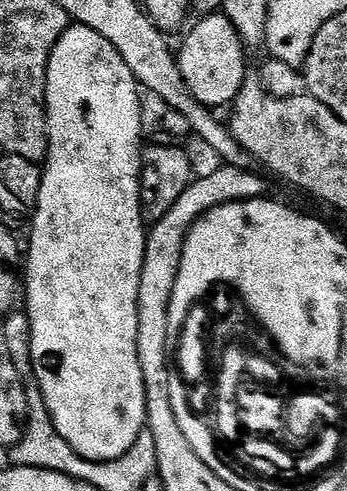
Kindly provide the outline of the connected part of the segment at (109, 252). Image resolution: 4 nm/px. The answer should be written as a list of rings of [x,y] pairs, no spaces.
[[[70,24],[65,29],[59,40],[55,43],[51,55],[49,56],[49,66],[47,67],[47,75],[45,76],[45,124],[49,135],[49,152],[45,154],[43,172],[41,174],[41,186],[39,187],[39,195],[37,196],[37,205],[33,208],[31,214],[31,222],[33,226],[29,229],[29,254],[25,257],[25,285],[23,281],[23,291],[25,287],[25,306],[23,312],[28,317],[29,330],[27,332],[27,347],[29,343],[29,361],[33,364],[33,377],[37,380],[37,389],[41,392],[41,401],[45,404],[45,409],[49,412],[48,420],[51,422],[52,428],[56,429],[57,434],[68,443],[74,452],[89,461],[107,461],[117,460],[131,447],[136,441],[141,429],[146,428],[146,404],[141,394],[141,384],[143,382],[143,371],[141,370],[141,361],[137,354],[137,336],[138,336],[138,311],[137,311],[137,287],[141,282],[141,267],[143,265],[143,255],[145,254],[145,238],[147,236],[147,225],[141,222],[141,209],[143,210],[143,184],[141,185],[141,169],[137,166],[137,160],[141,157],[141,149],[137,144],[141,141],[141,97],[139,86],[135,75],[131,75],[131,67],[127,67],[127,63],[123,63],[123,59],[119,55],[119,51],[115,51],[115,47],[111,47],[111,43],[107,43],[107,39],[103,39],[103,35],[99,35],[99,31],[91,31],[91,27]]]

